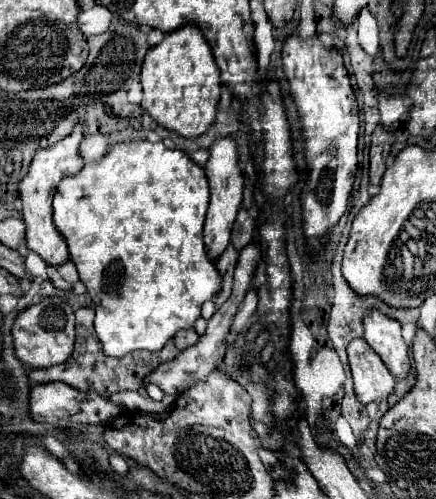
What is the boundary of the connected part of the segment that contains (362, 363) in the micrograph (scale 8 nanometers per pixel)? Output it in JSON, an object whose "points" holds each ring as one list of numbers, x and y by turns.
{"points":[[362,338,352,340,348,344,348,362,354,376,354,392,362,404,370,404,392,394,396,378,368,342]]}

